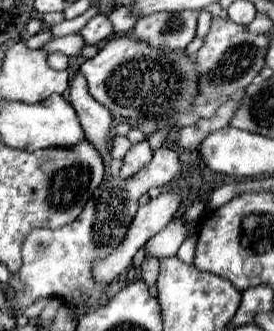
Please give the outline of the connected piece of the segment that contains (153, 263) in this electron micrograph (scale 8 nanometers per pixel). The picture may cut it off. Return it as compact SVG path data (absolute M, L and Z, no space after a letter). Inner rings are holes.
M147 255L145 261L143 261L143 265L141 265L141 269L143 269L143 279L145 279L145 283L149 285L149 293L151 293L153 297L157 297L157 287L155 287L155 283L157 283L157 275L159 275L159 259Z

